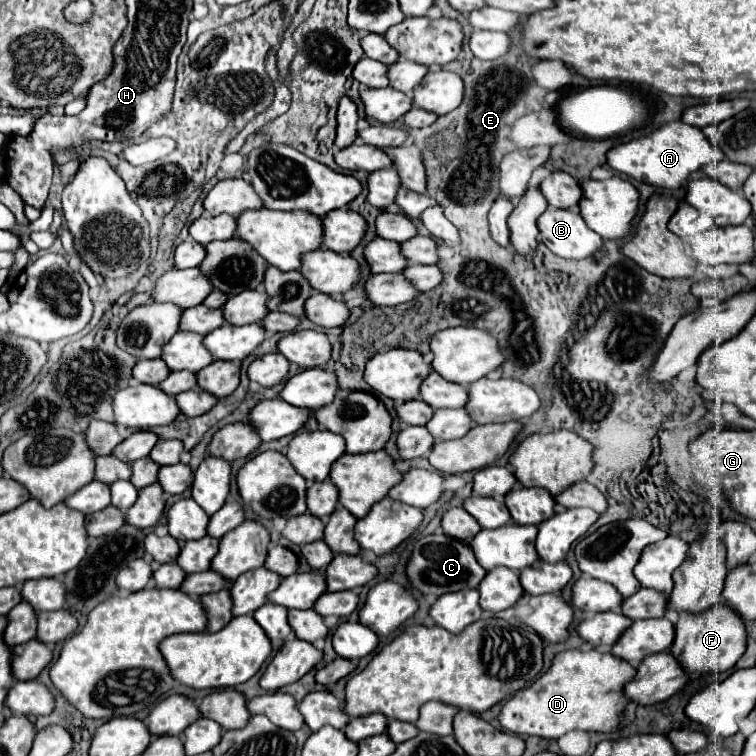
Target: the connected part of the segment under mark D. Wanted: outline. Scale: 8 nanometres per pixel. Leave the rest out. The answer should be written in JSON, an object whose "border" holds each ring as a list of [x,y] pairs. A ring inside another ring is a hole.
{"border":[[[565,650],[559,652],[551,664],[551,668],[539,676],[529,688],[523,688],[515,692],[505,706],[501,708],[499,722],[505,730],[519,734],[519,736],[539,736],[547,740],[557,740],[565,732],[571,730],[585,730],[585,732],[615,732],[621,726],[623,712],[627,704],[631,702],[623,688],[627,682],[631,682],[635,676],[635,668],[613,654],[599,654],[597,650]]]}

